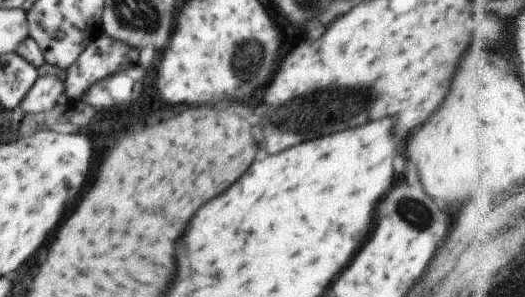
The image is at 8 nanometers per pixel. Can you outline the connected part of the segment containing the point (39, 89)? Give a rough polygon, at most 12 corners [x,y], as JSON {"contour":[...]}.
{"contour":[[39,76],[21,101],[24,115],[64,99],[64,79]]}

